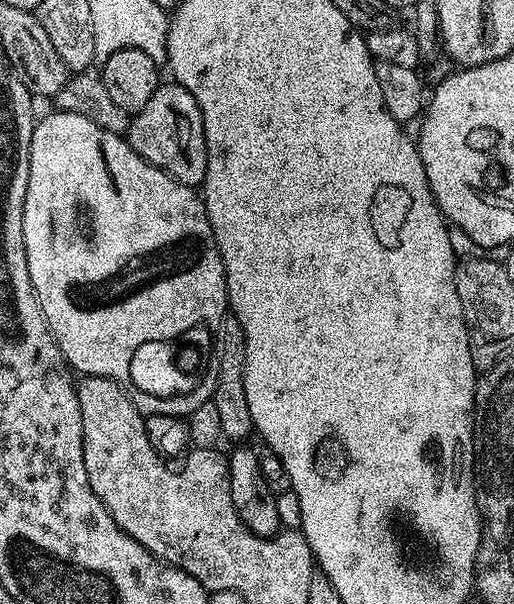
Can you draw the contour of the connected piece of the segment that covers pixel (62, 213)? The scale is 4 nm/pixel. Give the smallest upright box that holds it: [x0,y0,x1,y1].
[23,112,227,377]

